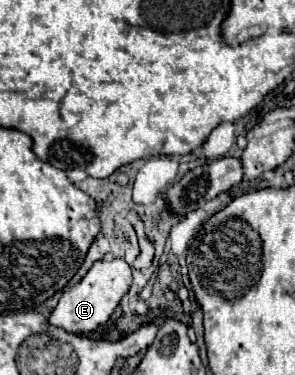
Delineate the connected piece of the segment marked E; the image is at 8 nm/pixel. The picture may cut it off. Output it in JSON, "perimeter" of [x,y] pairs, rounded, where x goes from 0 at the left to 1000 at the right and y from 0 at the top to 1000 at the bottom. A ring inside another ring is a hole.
{"perimeter":[[[386,685],[373,696],[353,696],[353,691],[325,696],[271,755],[217,776],[217,787],[203,792],[203,808],[190,813],[163,856],[237,888],[325,883],[339,867],[353,867],[380,845],[386,824],[400,819],[407,797],[434,781],[441,760],[447,760],[447,717],[420,691]]]}

